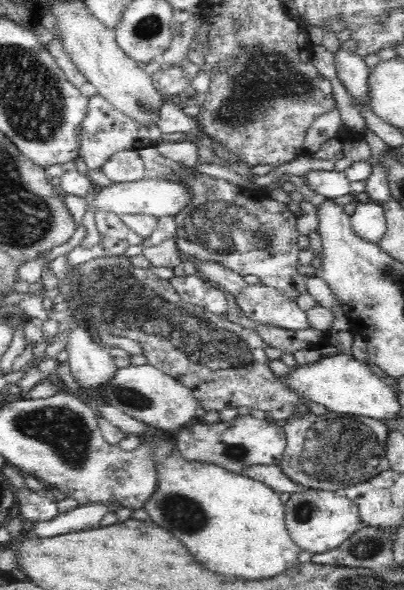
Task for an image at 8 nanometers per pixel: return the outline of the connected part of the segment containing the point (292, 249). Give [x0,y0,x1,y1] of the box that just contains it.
[174,170,306,299]

